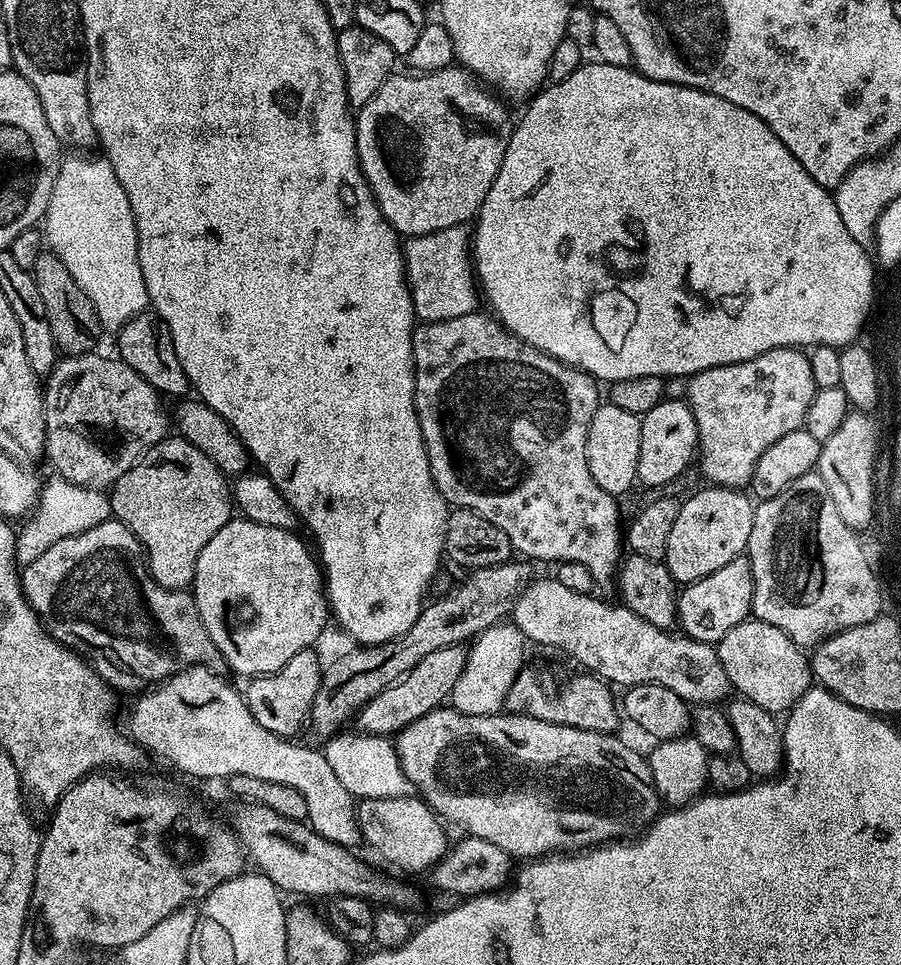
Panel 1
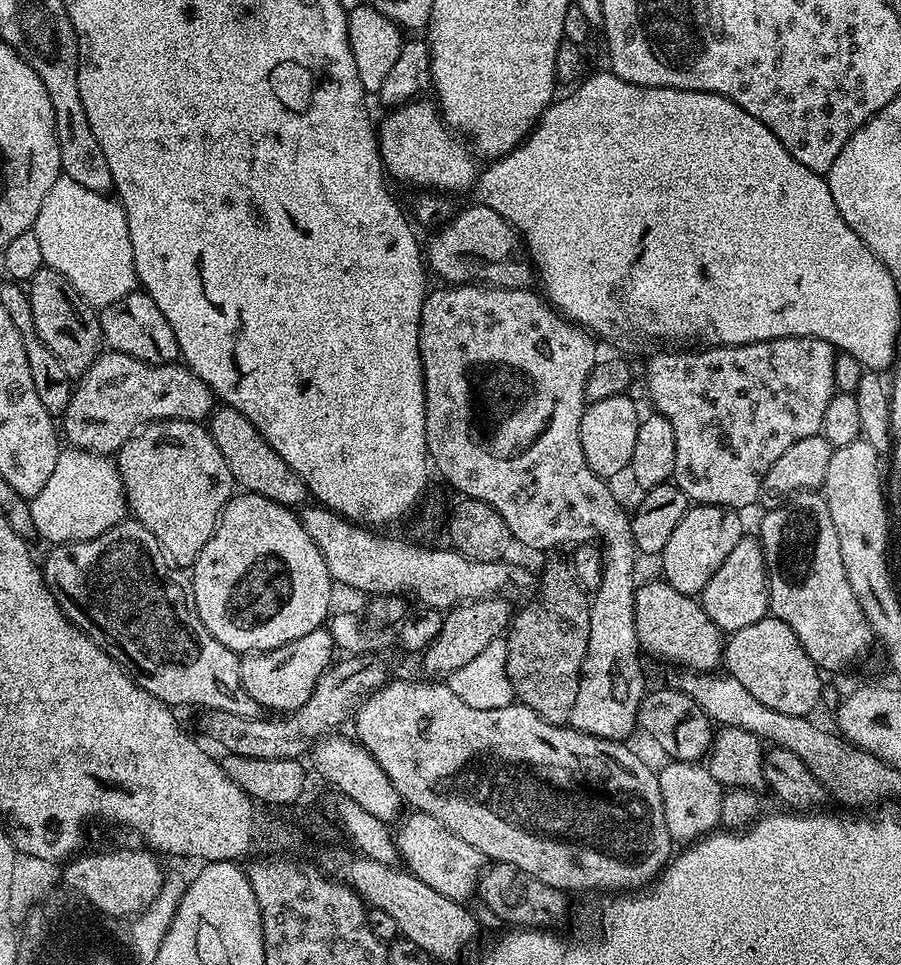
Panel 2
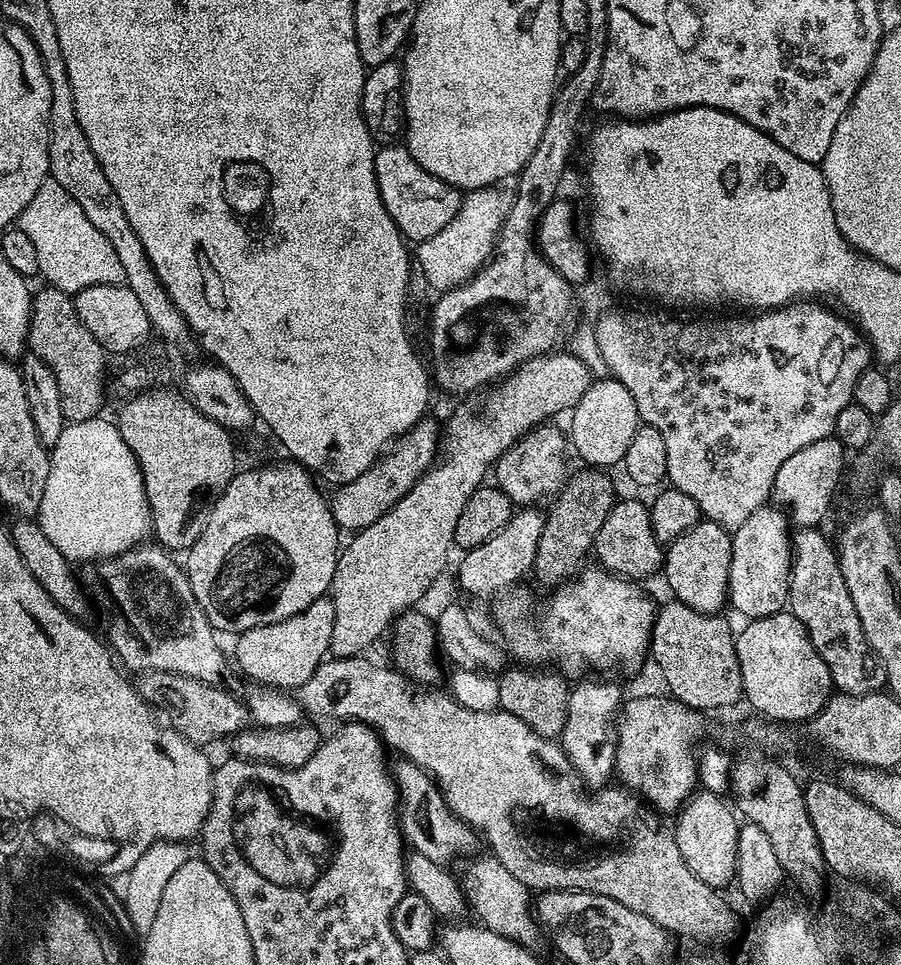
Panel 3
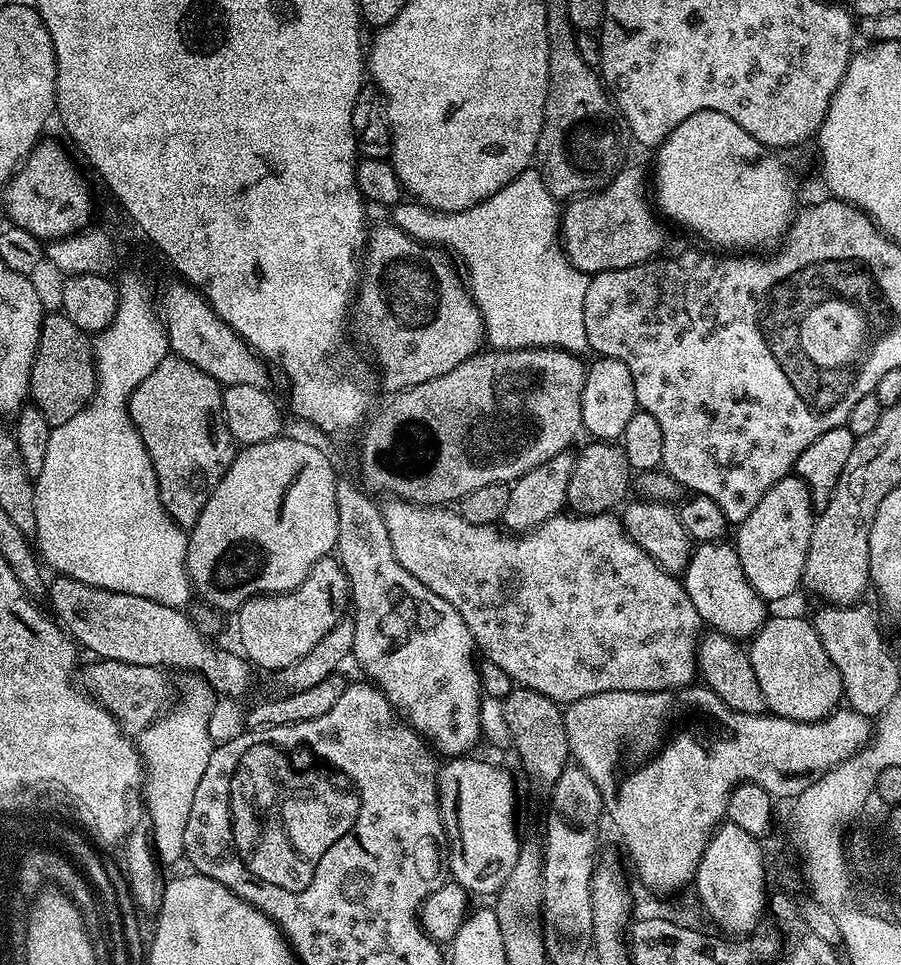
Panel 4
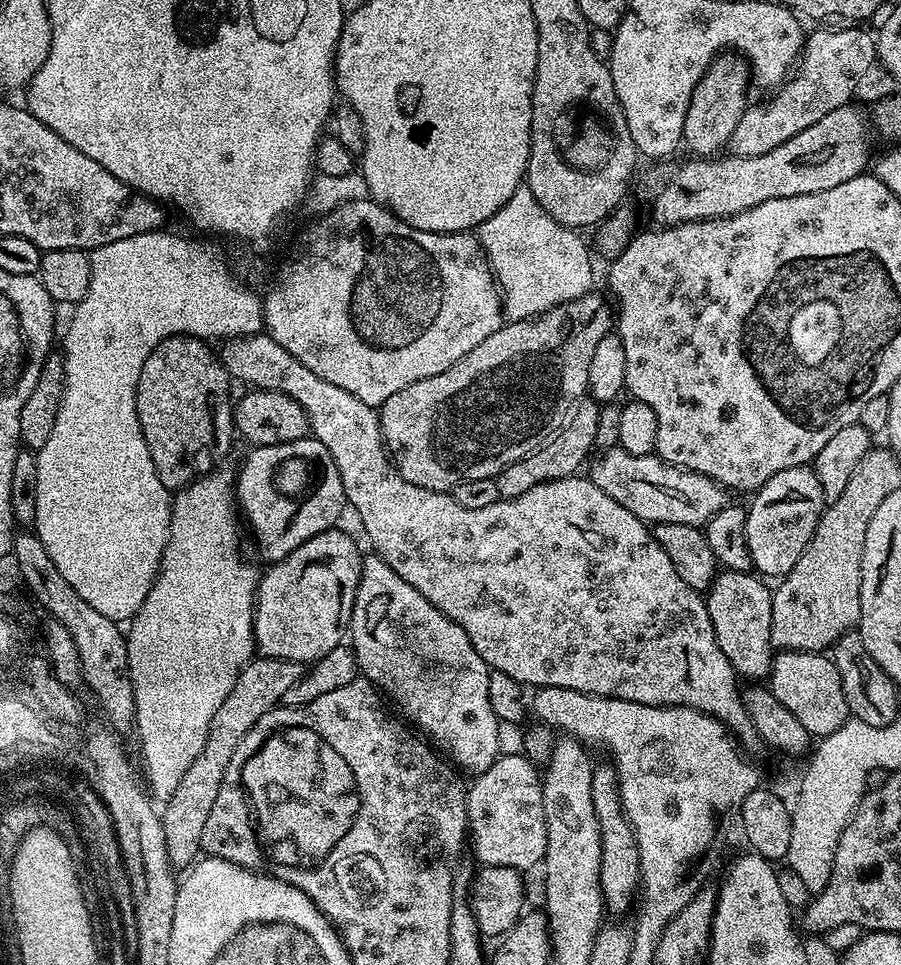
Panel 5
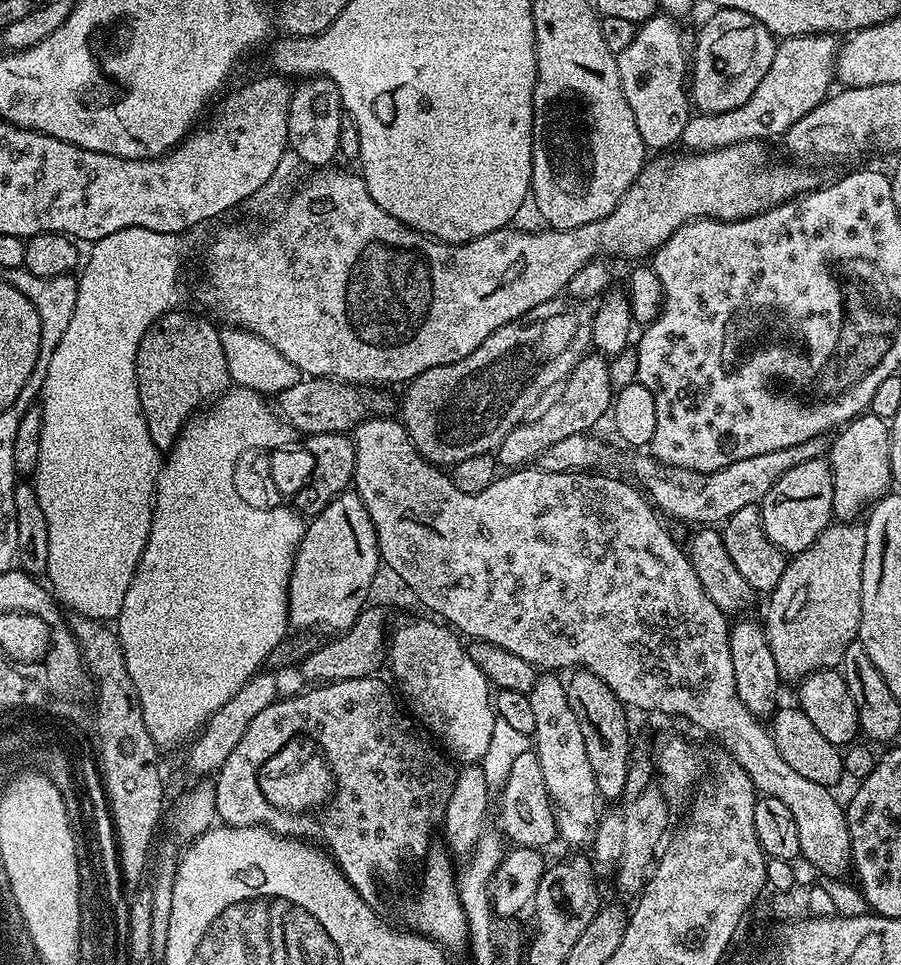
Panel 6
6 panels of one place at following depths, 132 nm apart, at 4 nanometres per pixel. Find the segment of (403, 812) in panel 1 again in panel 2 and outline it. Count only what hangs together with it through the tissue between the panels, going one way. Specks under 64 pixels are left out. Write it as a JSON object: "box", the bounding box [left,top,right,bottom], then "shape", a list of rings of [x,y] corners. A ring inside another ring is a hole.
{"box":[394,812,486,903],"shape":[[[425,812],[409,813],[408,818],[401,819],[402,824],[398,830],[395,829],[394,839],[396,841],[396,848],[400,852],[401,861],[407,868],[407,871],[412,872],[416,877],[421,878],[426,886],[433,887],[434,890],[440,894],[445,894],[451,900],[465,903],[472,895],[475,895],[479,887],[479,878],[486,866],[486,858],[480,851],[470,845],[470,842],[463,841],[452,830],[449,830],[439,822],[436,818],[426,815]]]}

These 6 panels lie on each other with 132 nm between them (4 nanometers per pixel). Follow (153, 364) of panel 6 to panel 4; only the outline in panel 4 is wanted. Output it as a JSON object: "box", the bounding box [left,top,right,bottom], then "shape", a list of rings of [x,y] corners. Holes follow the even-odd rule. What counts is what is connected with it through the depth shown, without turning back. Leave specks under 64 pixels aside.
{"box":[128,354,238,529],"shape":[[[170,354],[162,358],[162,362],[154,366],[154,371],[132,391],[128,400],[128,417],[150,454],[150,462],[158,478],[158,494],[166,514],[181,528],[191,529],[198,522],[198,514],[202,514],[202,506],[210,502],[214,486],[218,486],[218,482],[222,482],[222,474],[230,470],[232,459],[238,451],[238,445],[224,421],[222,386],[210,378],[210,374],[202,374],[198,366],[190,366],[190,362],[181,356]]]}

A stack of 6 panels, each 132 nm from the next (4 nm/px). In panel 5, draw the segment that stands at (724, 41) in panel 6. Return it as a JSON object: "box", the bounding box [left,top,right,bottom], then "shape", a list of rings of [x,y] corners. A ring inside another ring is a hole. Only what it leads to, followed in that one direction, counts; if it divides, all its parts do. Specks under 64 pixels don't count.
{"box":[683,54,750,158],"shape":[[[721,54],[712,61],[706,74],[698,82],[686,110],[683,143],[700,158],[712,158],[723,153],[728,147],[728,139],[736,129],[738,107],[743,105],[750,89],[750,69],[743,59],[736,54]]]}

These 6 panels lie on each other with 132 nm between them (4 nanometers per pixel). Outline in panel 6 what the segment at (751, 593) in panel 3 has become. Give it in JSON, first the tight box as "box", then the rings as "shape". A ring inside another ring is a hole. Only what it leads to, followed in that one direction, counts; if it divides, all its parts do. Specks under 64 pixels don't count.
{"box":[758,458,834,554],"shape":[[[821,458],[802,462],[794,470],[786,470],[778,482],[764,495],[758,507],[760,524],[766,530],[770,542],[779,546],[785,554],[806,550],[822,534],[822,530],[833,523],[832,503],[834,502],[834,478],[832,466]]]}

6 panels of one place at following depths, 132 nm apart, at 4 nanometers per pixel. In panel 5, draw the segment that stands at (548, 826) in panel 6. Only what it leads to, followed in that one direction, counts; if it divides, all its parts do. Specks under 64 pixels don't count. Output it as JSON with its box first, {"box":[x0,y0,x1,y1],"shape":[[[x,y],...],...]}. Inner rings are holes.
{"box":[466,755,546,870],"shape":[[[499,755],[492,766],[477,775],[466,788],[468,830],[472,852],[483,867],[506,866],[517,870],[532,868],[546,854],[546,822],[542,802],[541,773],[527,756]]]}

